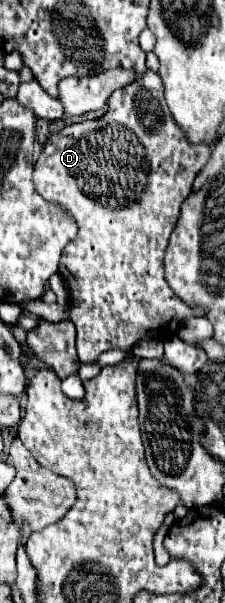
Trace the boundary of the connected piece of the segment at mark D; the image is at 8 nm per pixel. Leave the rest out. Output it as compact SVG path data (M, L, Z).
M153 71L141 75L133 85L117 89L109 99L109 109L97 121L81 121L53 133L33 171L37 193L55 203L77 221L79 233L61 255L61 265L67 267L69 313L77 329L77 355L81 363L95 361L103 351L129 351L145 337L175 333L179 323L191 317L203 317L201 307L189 307L169 289L163 273L163 255L169 235L177 223L179 207L191 193L191 185L209 161L209 145L191 145L185 133L177 127L165 97L161 77Z

